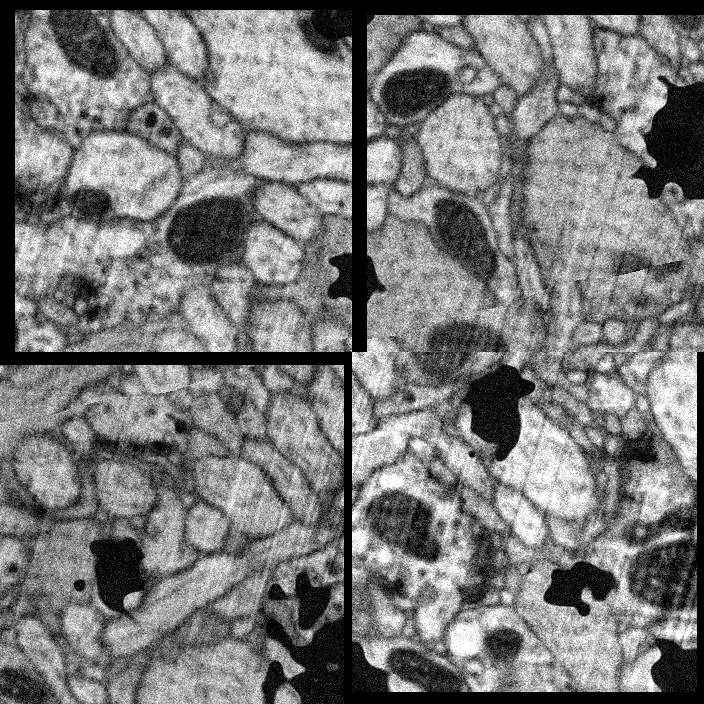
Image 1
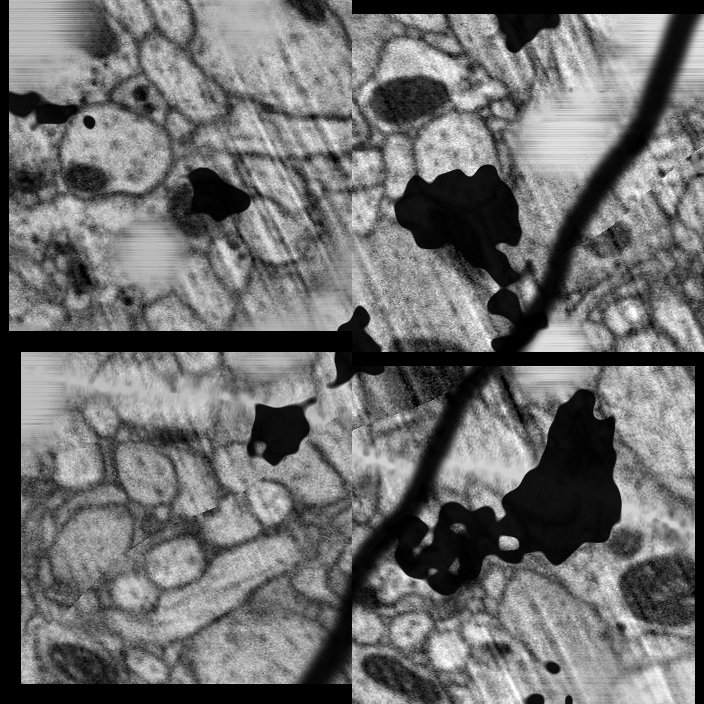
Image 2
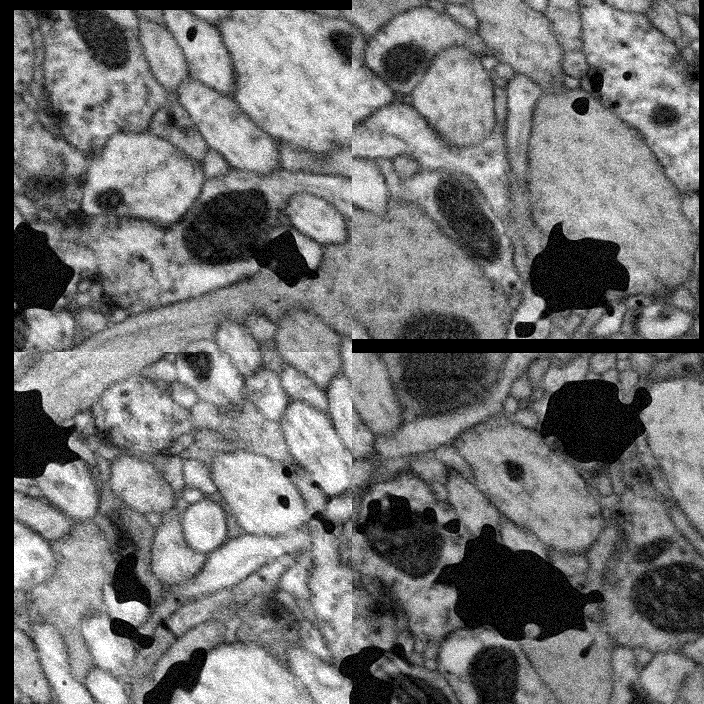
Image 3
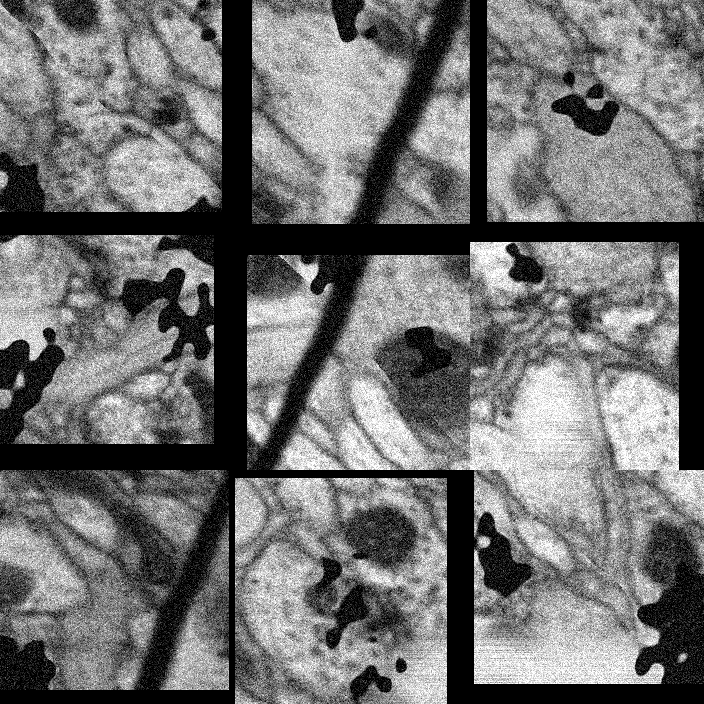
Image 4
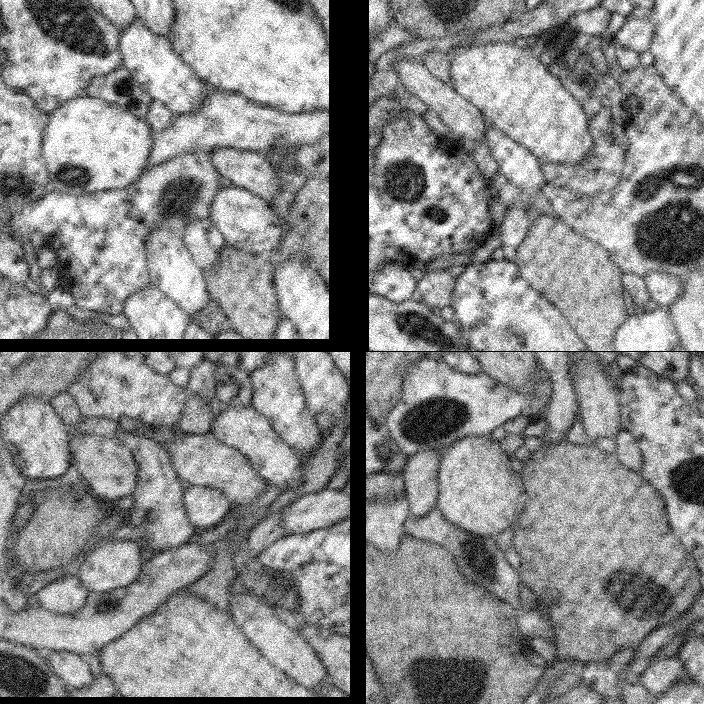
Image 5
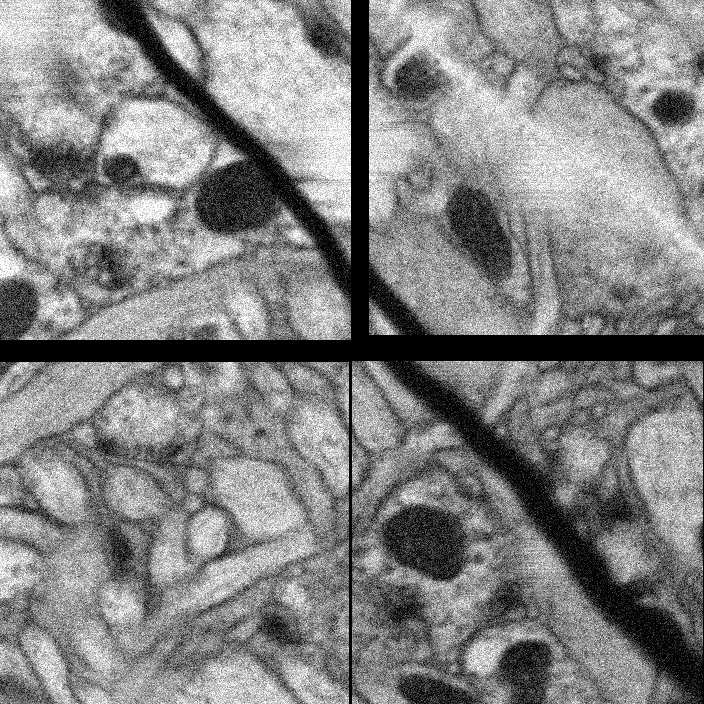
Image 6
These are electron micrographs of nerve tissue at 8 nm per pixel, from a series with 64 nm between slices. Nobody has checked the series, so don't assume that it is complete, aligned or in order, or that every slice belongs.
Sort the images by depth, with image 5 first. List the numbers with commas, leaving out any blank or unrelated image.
5, 2, 1, 6, 3, 4

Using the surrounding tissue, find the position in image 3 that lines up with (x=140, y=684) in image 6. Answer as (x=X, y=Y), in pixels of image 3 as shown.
(x=143, y=670)

